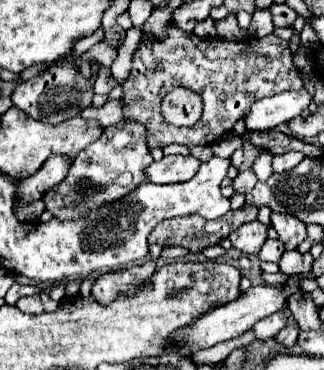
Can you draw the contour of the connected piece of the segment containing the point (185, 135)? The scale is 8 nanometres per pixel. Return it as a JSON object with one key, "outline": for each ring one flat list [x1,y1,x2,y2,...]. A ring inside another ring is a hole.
{"outline":[[170,26,166,40,142,42,140,48,136,50,134,62,132,62,132,74,124,84,122,102,124,102,124,118,138,120,148,128,148,146,150,148,164,148,172,142,192,148,192,146,200,146,200,144,214,144,218,138,228,134,232,130,232,126,240,118,244,118,246,112,250,112,250,106,254,104,254,100,274,96,274,94,280,94,286,90,300,90,300,88,302,88,302,78,292,62,288,42,276,38,274,34,268,34,264,38,250,38,250,42,230,42,230,40,220,40,220,38,204,40,204,38,198,38,196,34,186,34,186,32],[176,86,186,86,186,88,192,88,194,92,202,94,202,100,204,100,204,118,202,120,204,122,192,126,192,128,170,126,170,132,168,132,168,124,160,112,160,104,162,104,162,98]]}

